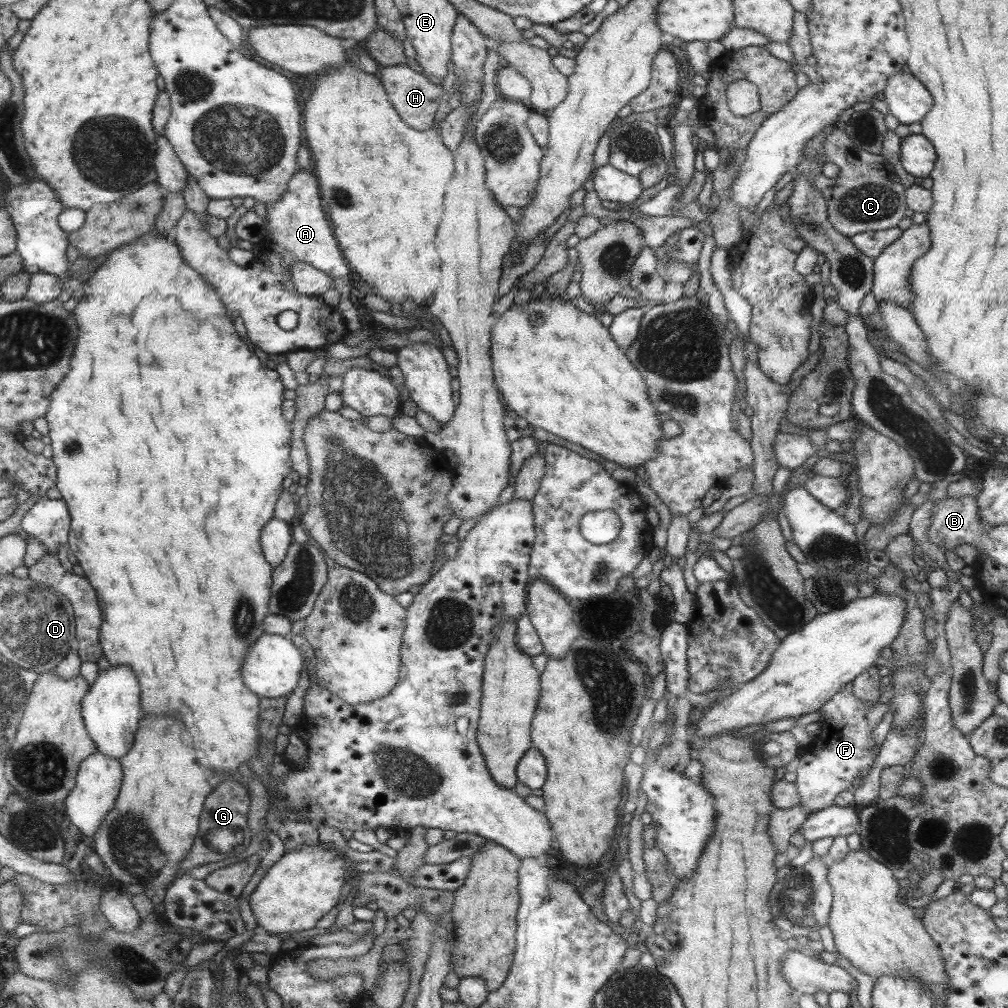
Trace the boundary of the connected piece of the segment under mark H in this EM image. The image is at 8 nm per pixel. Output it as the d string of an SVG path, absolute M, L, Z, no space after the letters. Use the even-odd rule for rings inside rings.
M393 65L382 67L378 72L378 79L387 92L388 100L391 101L392 107L396 109L396 113L400 119L405 122L409 128L424 131L434 124L434 114L439 106L439 95L441 87L431 83L423 75L409 69L407 65Z

